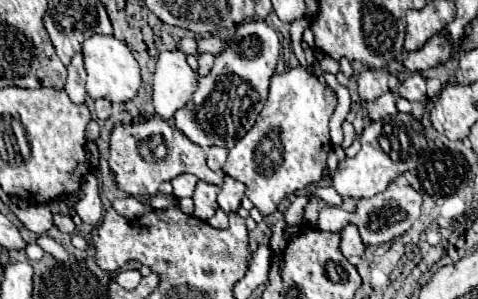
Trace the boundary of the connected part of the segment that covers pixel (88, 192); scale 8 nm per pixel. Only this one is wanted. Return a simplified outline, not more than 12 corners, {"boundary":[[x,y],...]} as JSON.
{"boundary":[[83,180],[83,198],[75,212],[97,226],[103,216],[97,180]]}

